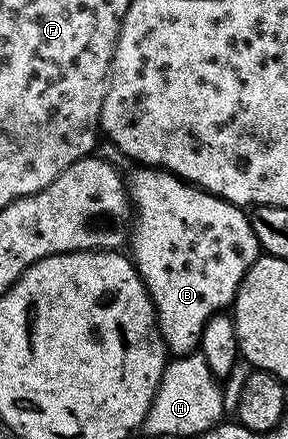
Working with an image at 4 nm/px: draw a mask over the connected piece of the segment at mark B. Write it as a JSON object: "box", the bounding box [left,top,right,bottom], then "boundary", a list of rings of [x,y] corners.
{"box":[129,166,261,357],"boundary":[[[139,166],[136,169],[136,172],[131,176],[131,180],[129,176],[129,199],[133,205],[133,231],[129,236],[129,255],[135,265],[135,269],[139,272],[139,277],[143,279],[147,293],[151,295],[151,301],[155,307],[155,316],[159,320],[159,332],[163,335],[163,342],[167,345],[168,353],[172,357],[186,356],[187,353],[198,349],[199,339],[205,330],[205,322],[209,322],[211,316],[222,313],[234,305],[235,295],[249,270],[249,266],[261,255],[259,239],[257,234],[253,234],[250,215],[240,205],[230,204],[222,196],[217,196],[213,192],[208,192],[205,188],[200,188],[198,184],[190,183],[180,178],[180,176],[166,172],[164,168]]]}

